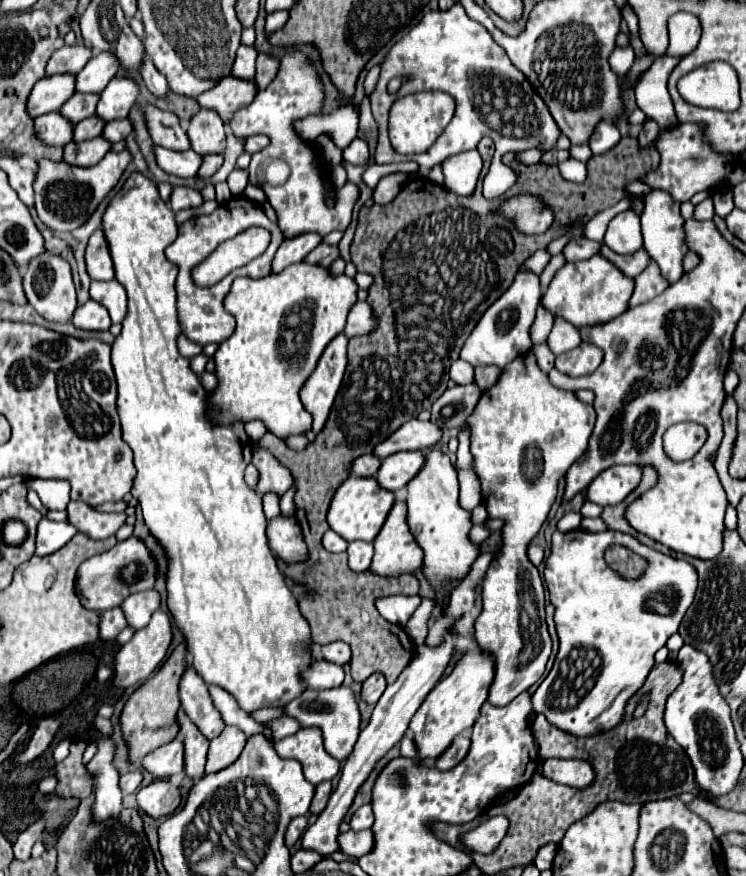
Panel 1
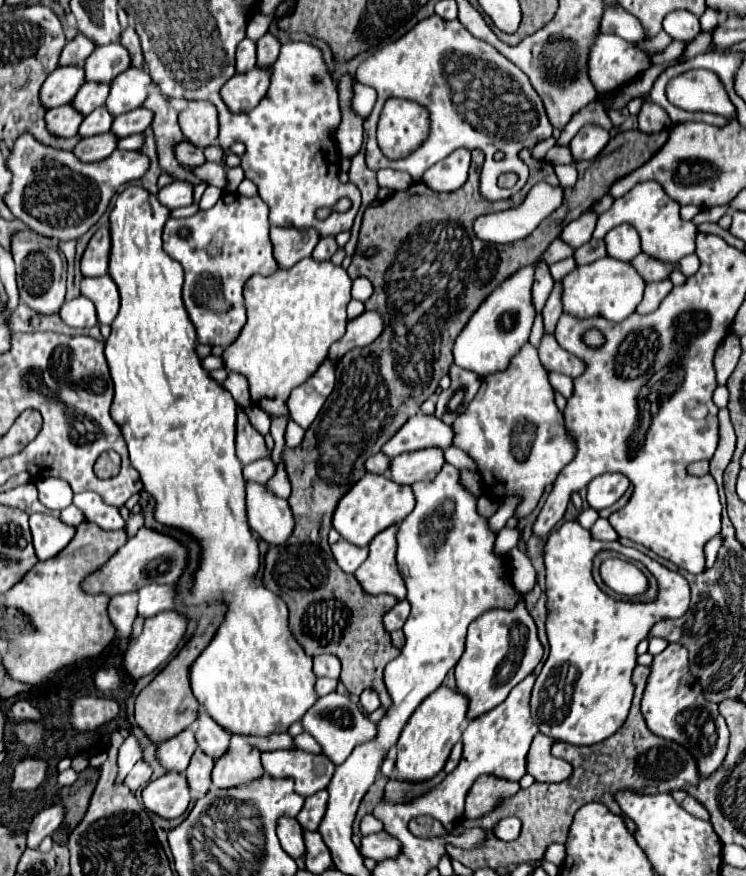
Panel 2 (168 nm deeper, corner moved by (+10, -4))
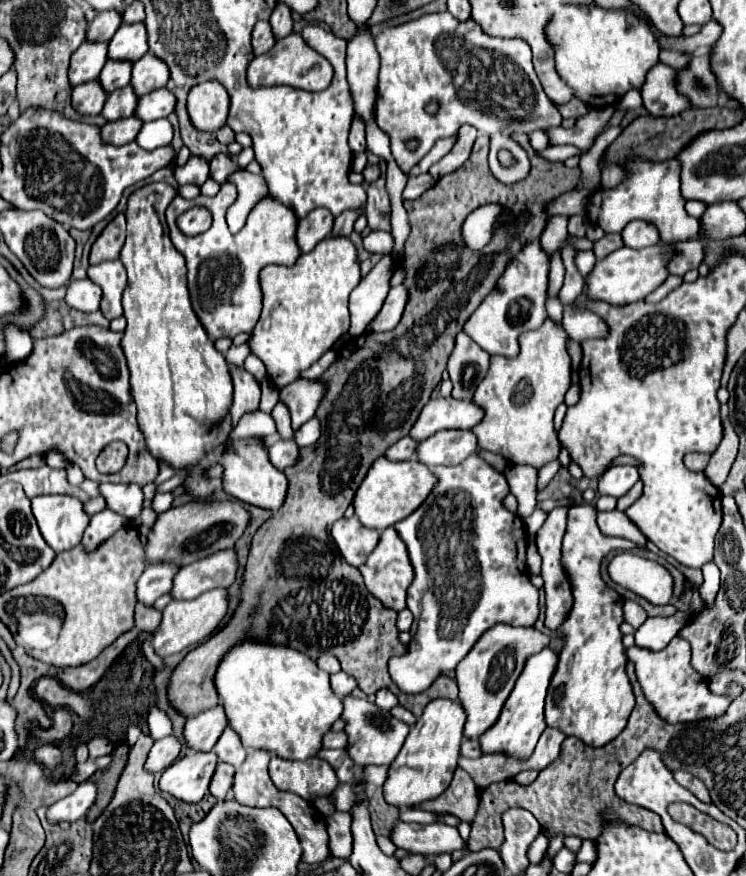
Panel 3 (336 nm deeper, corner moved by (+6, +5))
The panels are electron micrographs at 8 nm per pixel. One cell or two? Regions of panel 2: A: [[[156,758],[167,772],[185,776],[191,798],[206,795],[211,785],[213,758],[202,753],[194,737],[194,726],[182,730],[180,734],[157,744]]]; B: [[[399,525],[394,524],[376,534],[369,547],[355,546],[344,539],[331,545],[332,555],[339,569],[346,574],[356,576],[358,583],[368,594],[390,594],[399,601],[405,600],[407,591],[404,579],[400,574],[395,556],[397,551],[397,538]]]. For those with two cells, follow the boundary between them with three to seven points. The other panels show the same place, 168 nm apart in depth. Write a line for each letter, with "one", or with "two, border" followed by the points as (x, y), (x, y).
A: two, border (197, 747), (190, 755), (183, 775)
B: two, border (369, 547), (367, 556), (353, 575)

